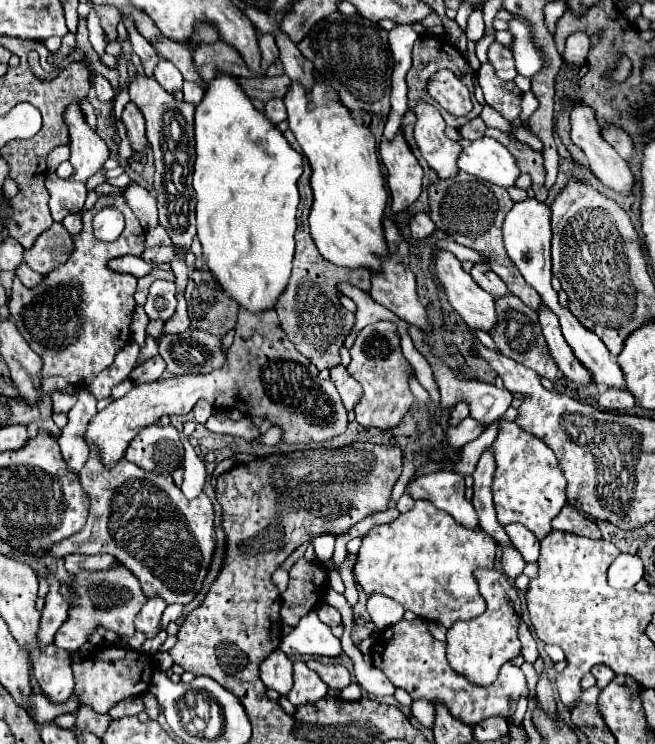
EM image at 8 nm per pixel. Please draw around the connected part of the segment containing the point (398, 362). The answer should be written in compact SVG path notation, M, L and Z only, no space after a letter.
M377 322L377 324L365 326L357 334L355 344L351 346L351 364L347 366L347 370L363 386L363 396L353 408L355 420L359 424L375 426L375 428L393 428L413 406L415 398L407 384L411 364L401 354L399 334L395 324Z

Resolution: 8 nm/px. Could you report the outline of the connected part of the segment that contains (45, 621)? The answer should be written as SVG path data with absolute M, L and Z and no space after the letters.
M47 576L49 594L45 596L45 606L41 610L41 628L37 630L37 644L45 648L45 644L53 642L55 632L65 622L65 616L69 614L69 604L65 604L65 598L61 596L61 582L55 576Z

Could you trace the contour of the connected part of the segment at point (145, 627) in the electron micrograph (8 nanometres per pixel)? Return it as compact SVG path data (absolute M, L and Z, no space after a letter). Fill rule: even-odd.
M159 596L147 598L147 602L143 604L141 612L137 614L135 628L139 632L143 632L147 638L153 638L159 632L159 620L161 620L161 614L163 614L165 608L167 608L167 604Z

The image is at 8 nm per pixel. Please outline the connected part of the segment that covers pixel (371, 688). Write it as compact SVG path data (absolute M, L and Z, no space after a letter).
M351 636L347 640L347 644L343 644L343 650L351 656L351 660L355 664L355 678L363 690L367 690L371 696L377 696L377 698L391 696L395 692L395 686L389 682L389 678L379 668L363 662L363 654L353 646Z

